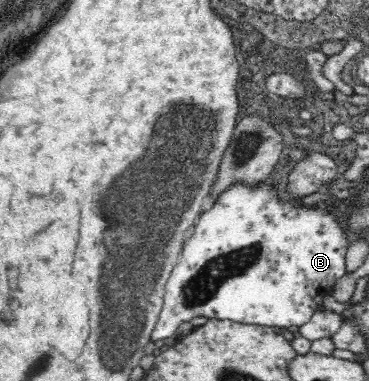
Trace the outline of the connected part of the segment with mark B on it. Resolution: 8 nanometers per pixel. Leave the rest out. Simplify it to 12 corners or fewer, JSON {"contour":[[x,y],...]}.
{"contour":[[233,183],[198,217],[150,340],[197,316],[322,310],[349,234],[329,208]]}

